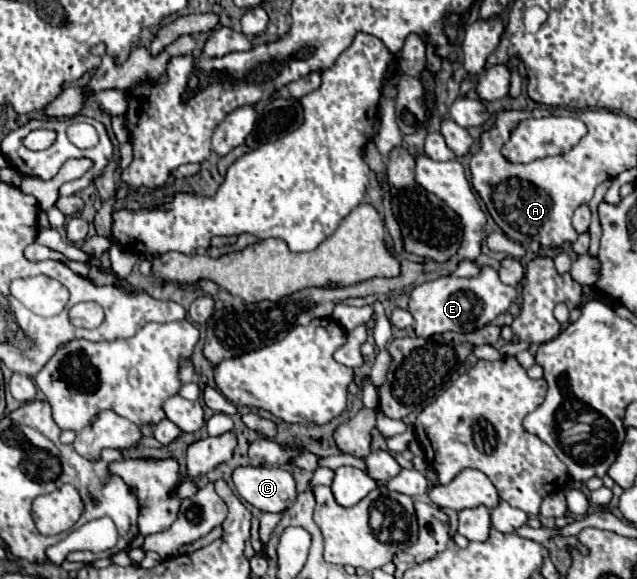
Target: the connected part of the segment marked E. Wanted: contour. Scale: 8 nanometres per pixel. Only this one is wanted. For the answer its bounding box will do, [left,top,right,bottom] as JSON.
[407,267,517,337]

